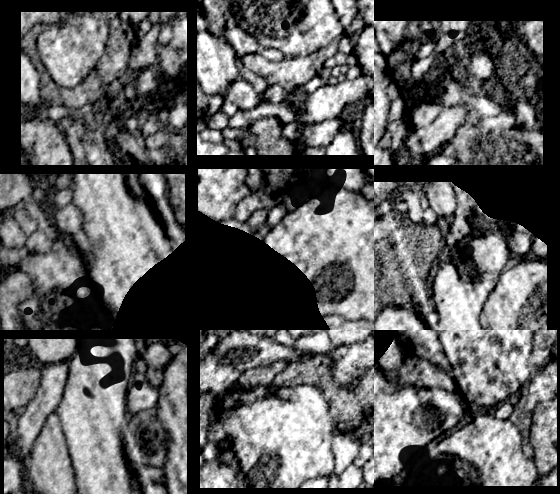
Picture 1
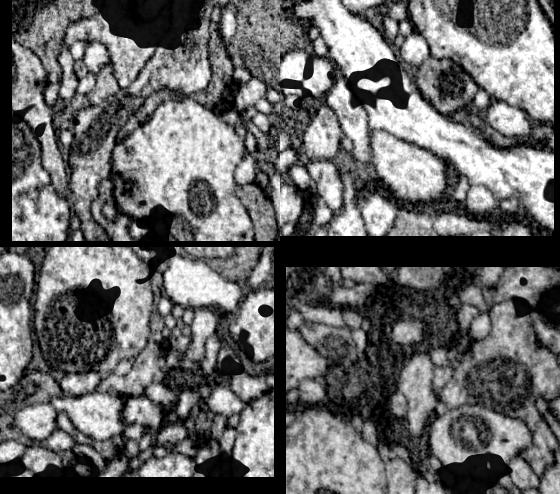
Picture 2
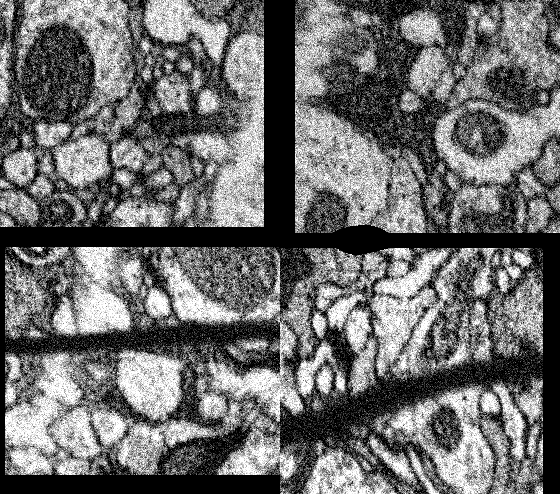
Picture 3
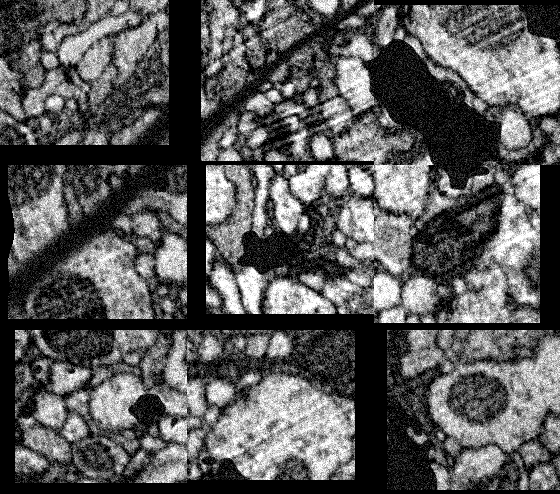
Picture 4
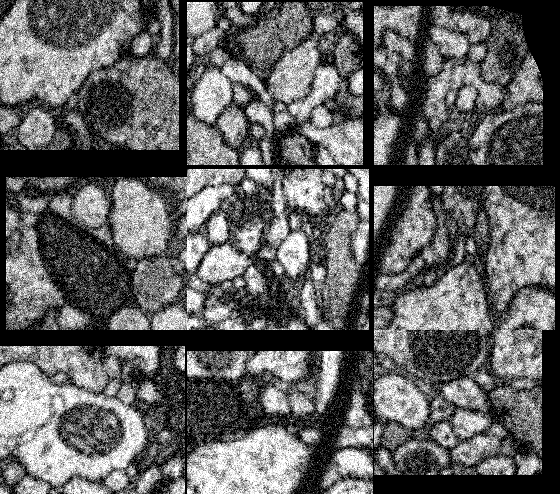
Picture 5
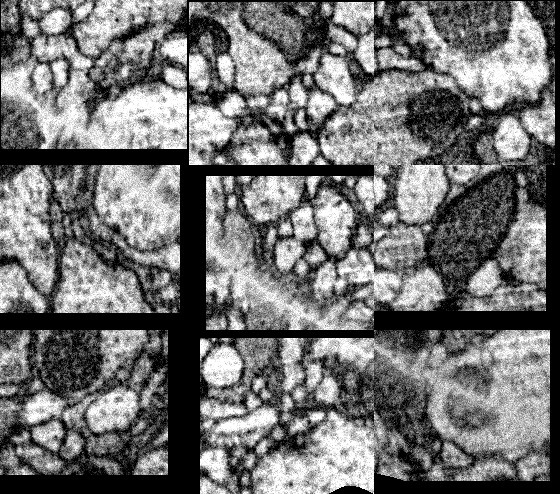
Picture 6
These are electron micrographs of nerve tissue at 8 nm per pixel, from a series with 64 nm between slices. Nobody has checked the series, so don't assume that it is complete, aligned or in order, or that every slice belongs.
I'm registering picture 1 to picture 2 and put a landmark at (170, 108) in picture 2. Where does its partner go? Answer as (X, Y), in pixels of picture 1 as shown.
(304, 390)

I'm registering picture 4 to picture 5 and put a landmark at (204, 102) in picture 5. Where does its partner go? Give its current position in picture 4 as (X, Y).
(361, 83)

